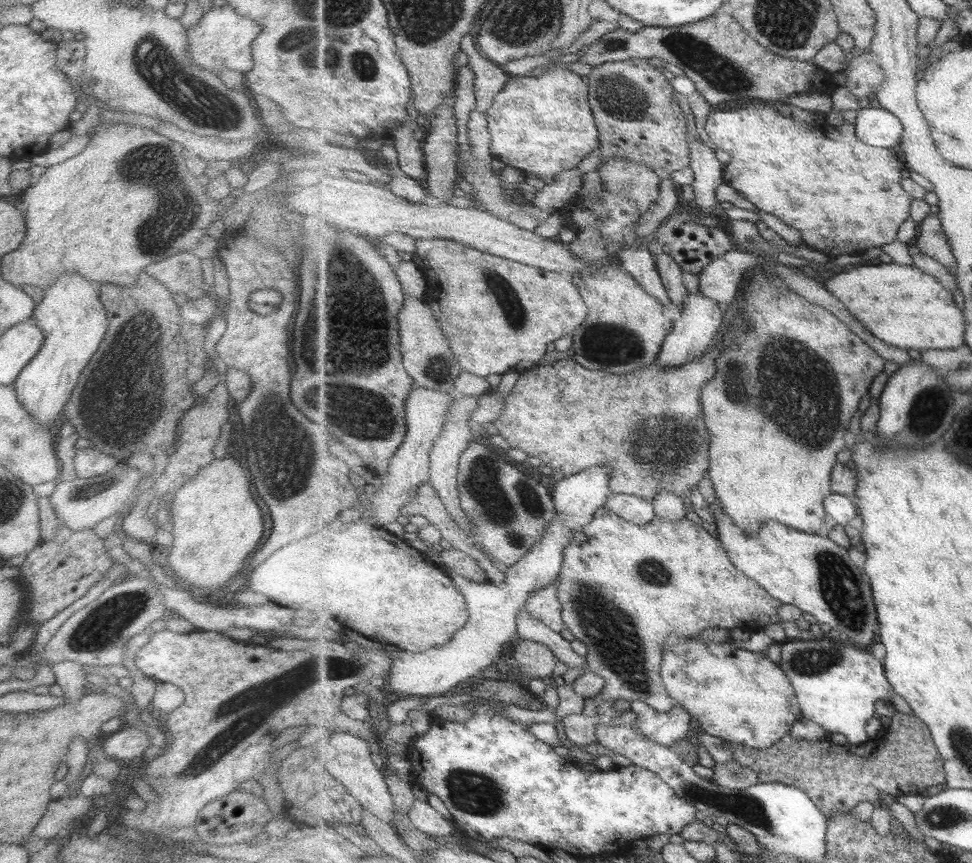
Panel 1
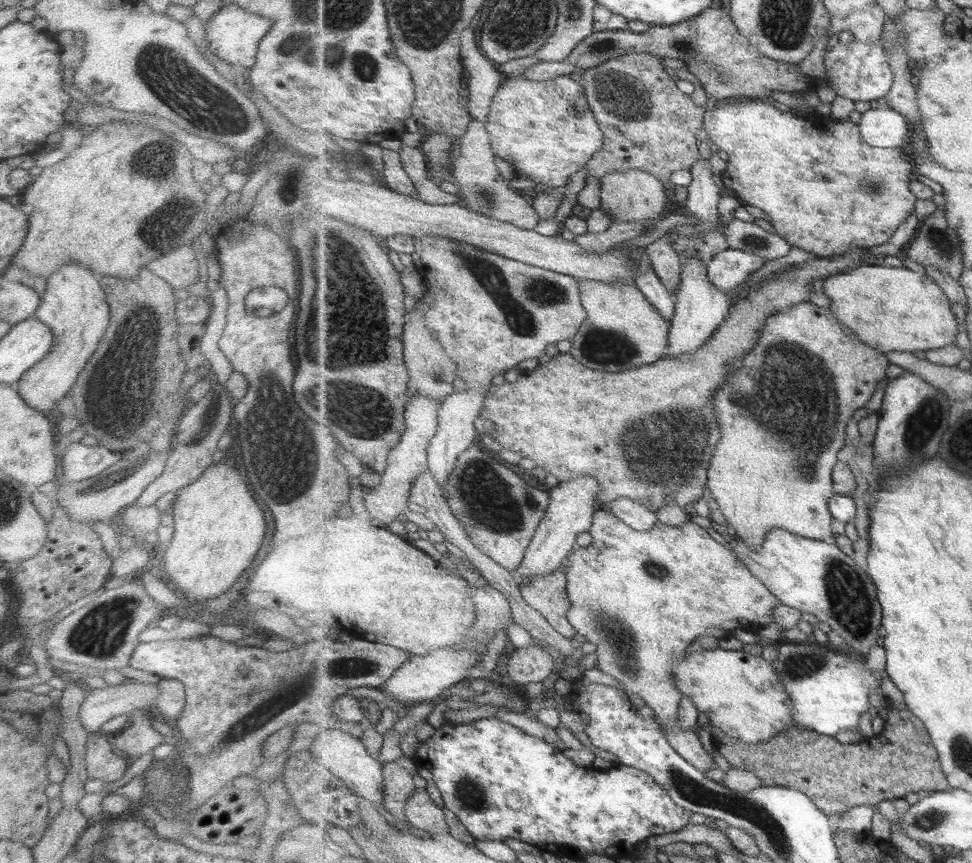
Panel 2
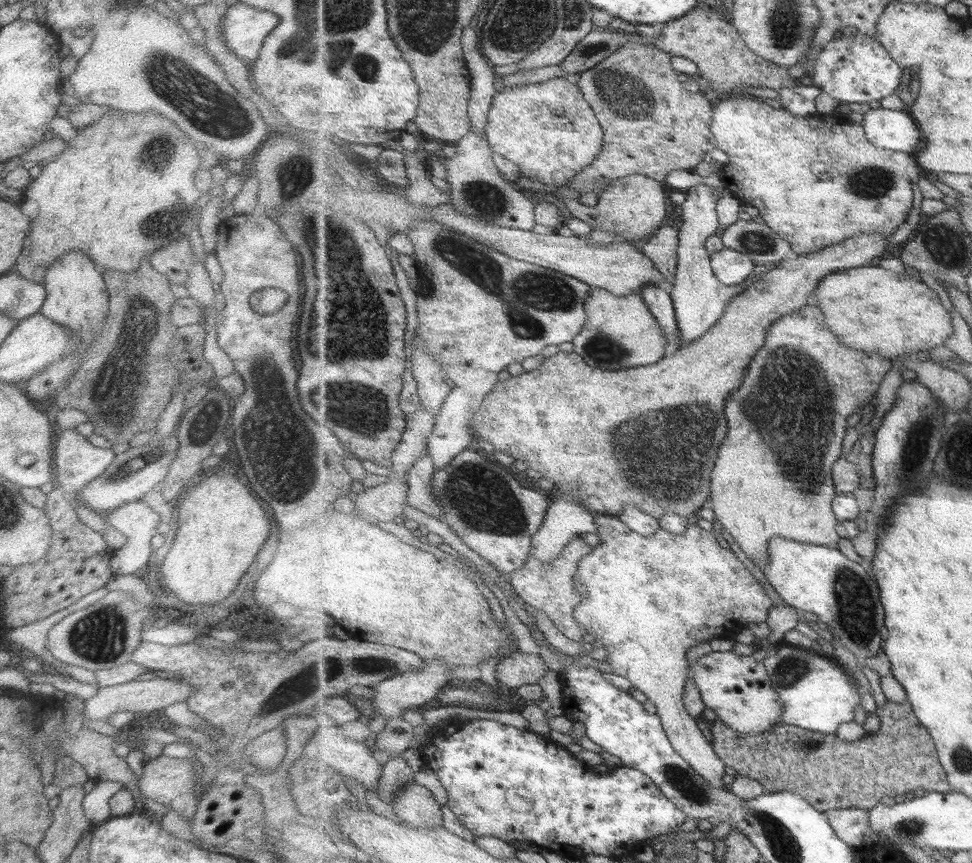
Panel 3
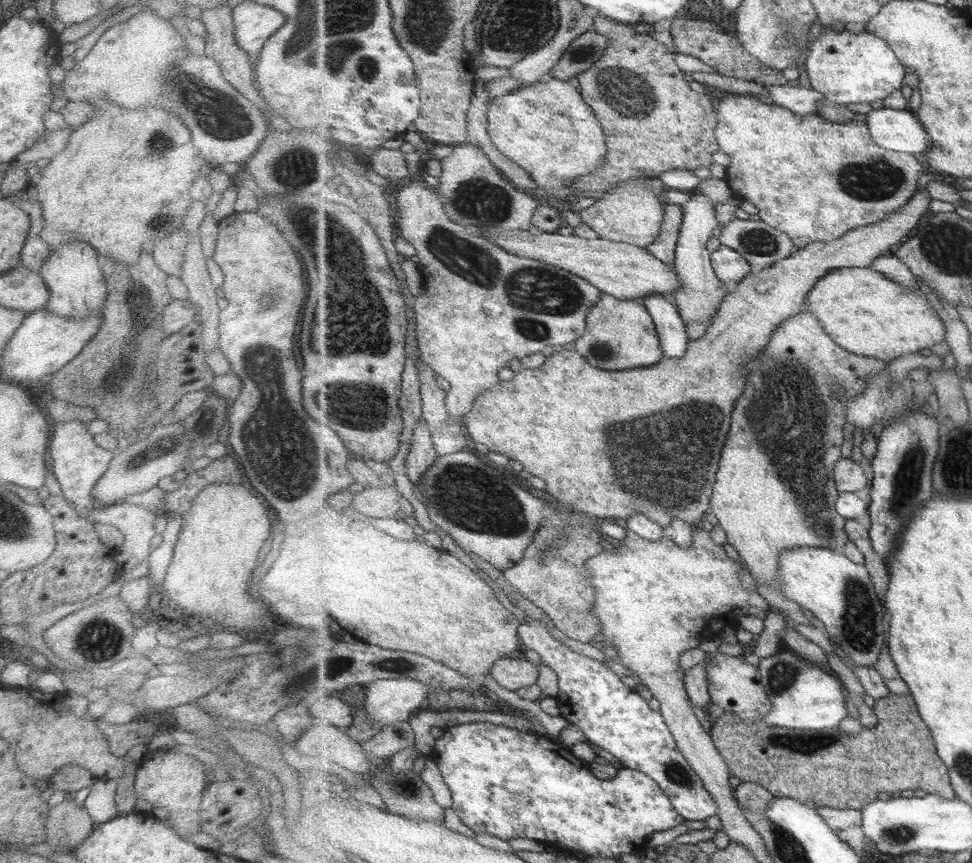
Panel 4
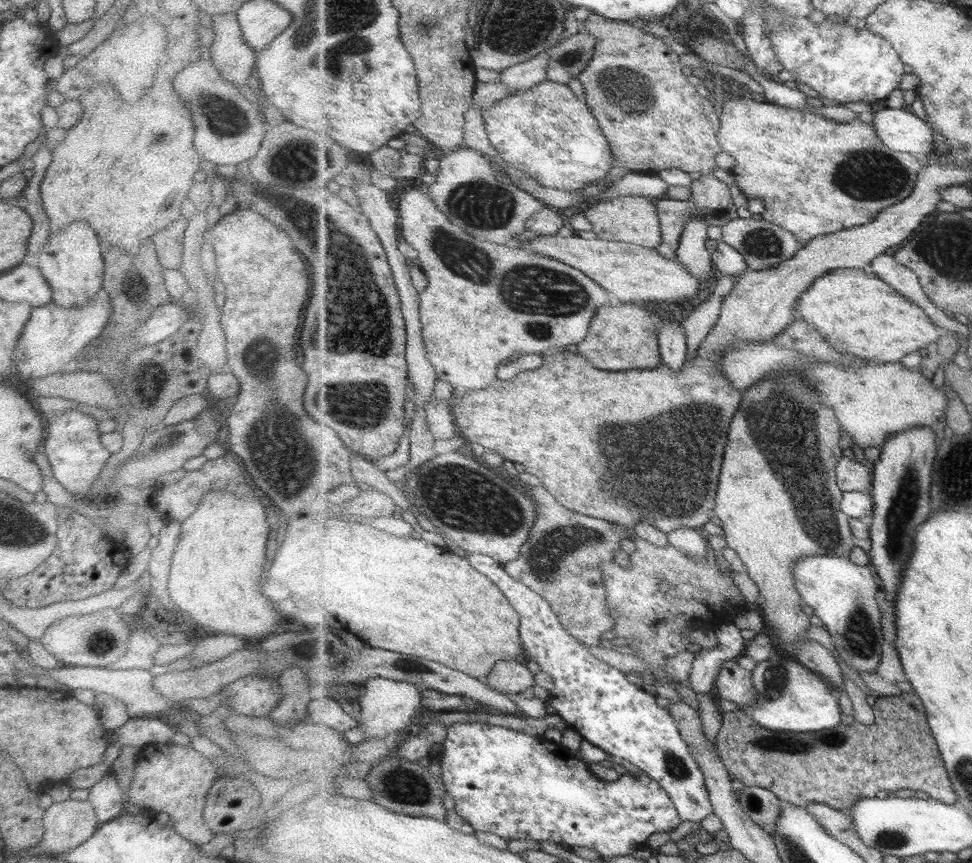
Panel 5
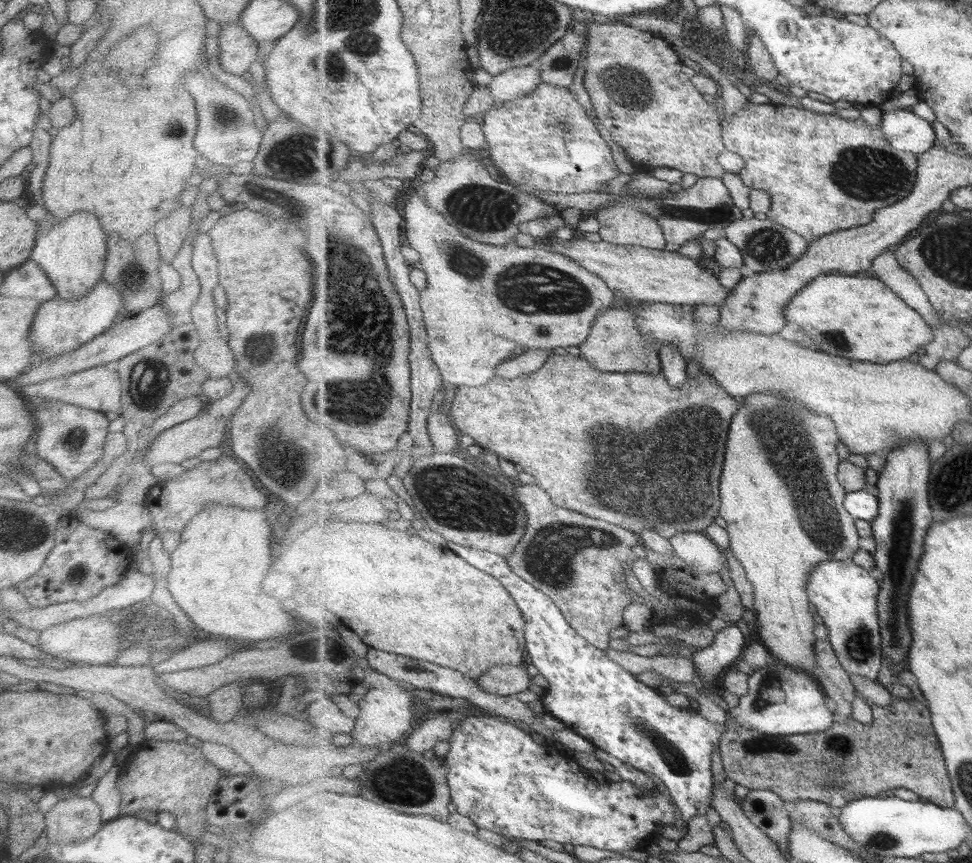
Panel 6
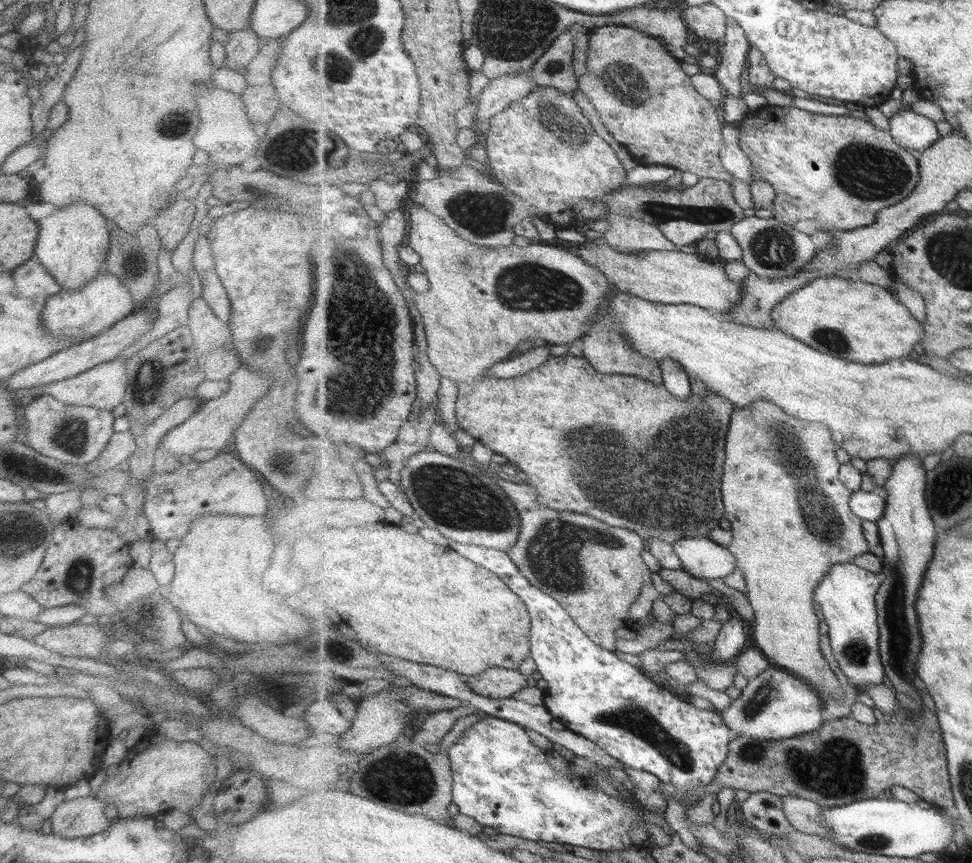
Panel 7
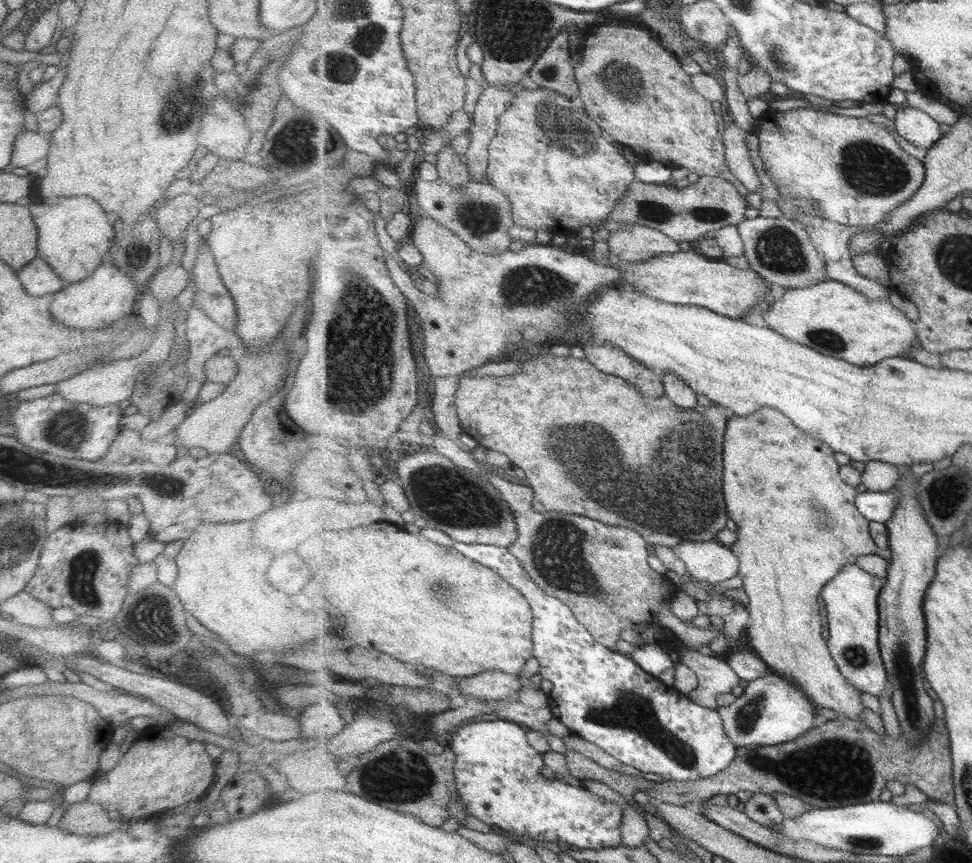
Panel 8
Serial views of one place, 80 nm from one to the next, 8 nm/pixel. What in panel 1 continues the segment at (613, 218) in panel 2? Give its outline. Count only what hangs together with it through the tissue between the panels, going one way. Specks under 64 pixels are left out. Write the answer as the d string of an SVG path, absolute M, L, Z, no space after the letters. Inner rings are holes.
M613 157L601 163L598 172L605 191L635 199L641 214L660 197L662 178L649 165Z

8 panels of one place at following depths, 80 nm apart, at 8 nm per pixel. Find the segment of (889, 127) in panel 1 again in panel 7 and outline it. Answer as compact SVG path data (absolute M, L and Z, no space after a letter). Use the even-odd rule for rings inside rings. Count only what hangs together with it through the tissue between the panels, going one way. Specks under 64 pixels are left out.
M911 109L893 114L889 118L889 125L893 138L907 150L922 152L940 139L935 122Z

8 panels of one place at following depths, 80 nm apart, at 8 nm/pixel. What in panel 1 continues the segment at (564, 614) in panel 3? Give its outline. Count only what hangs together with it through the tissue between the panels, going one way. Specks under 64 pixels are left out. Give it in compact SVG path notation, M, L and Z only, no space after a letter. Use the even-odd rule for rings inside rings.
M550 584L547 588L534 592L525 607L533 618L551 630L559 633L566 628L562 616L562 604L558 599L558 588L555 584Z

